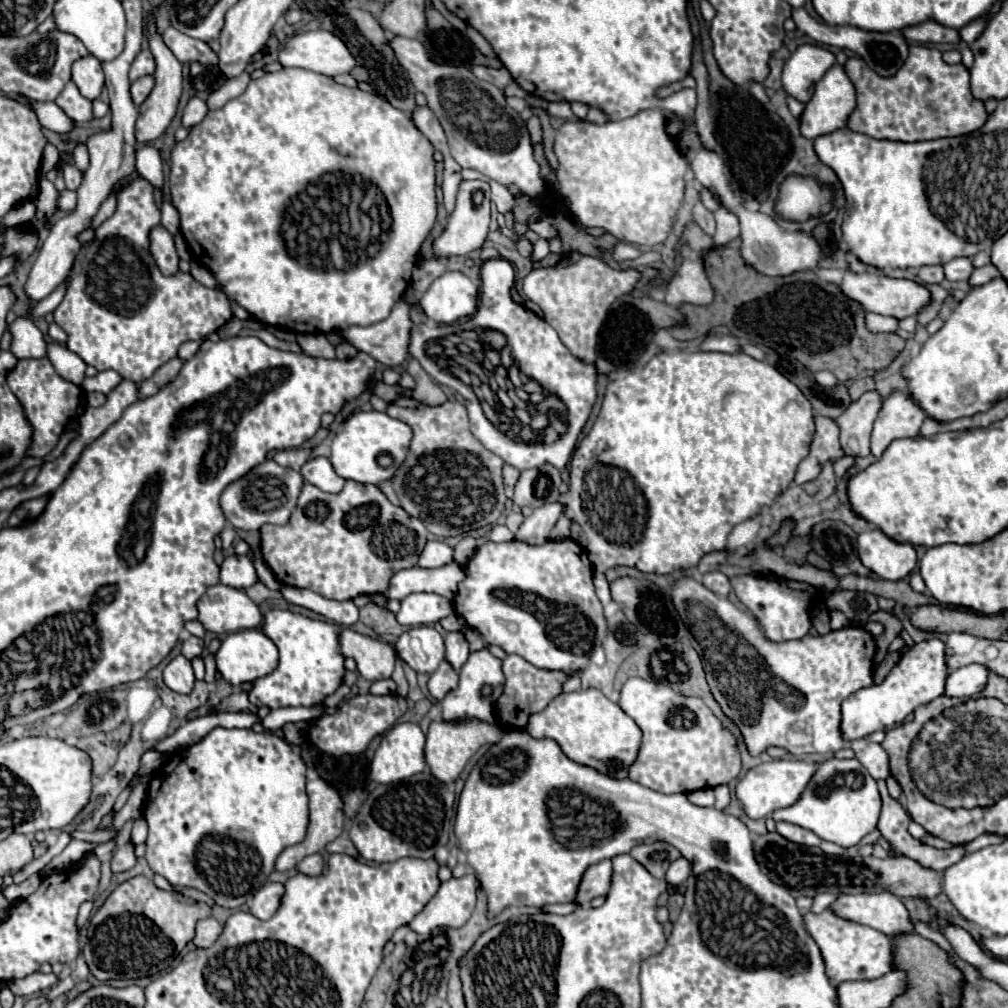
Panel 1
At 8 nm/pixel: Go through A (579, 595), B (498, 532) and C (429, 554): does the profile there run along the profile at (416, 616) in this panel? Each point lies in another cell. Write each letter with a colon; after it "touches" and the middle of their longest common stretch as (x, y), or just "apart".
A: touches (454, 607)
B: apart
C: apart

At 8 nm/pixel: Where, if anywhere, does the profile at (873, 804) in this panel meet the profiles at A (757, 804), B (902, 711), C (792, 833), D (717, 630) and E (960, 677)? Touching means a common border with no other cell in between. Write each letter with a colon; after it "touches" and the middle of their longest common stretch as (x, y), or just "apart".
A: touches (801, 794)
B: apart
C: touches (801, 827)
D: touches (865, 769)
E: apart

